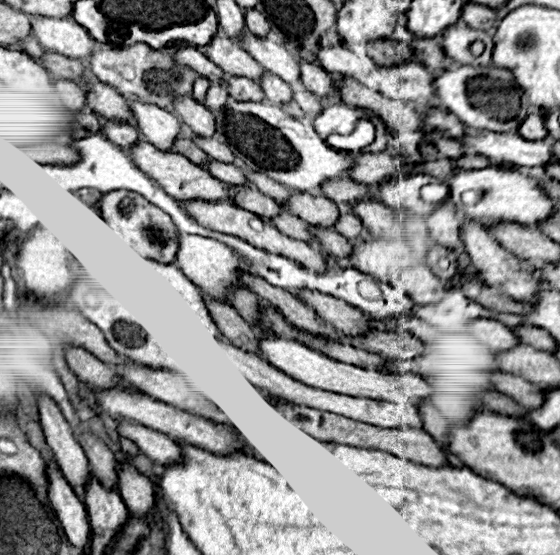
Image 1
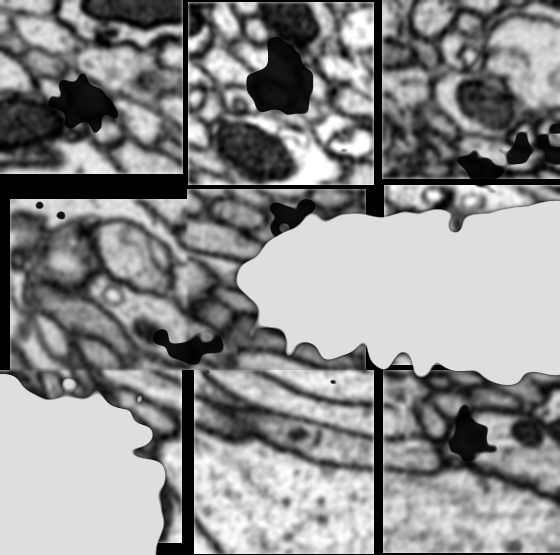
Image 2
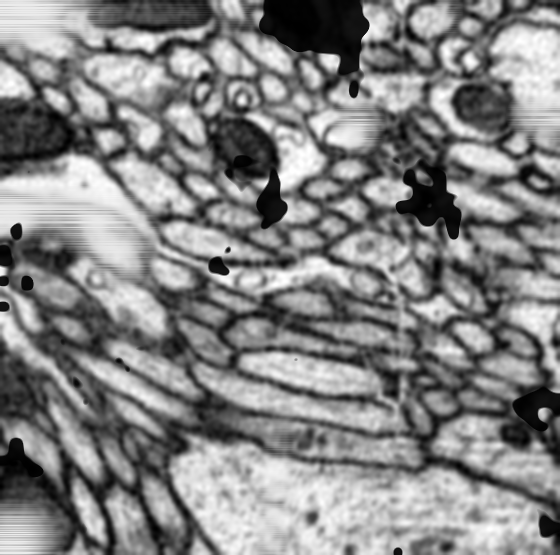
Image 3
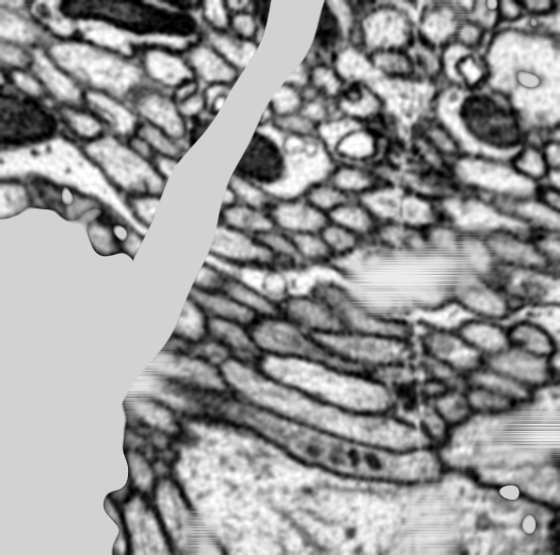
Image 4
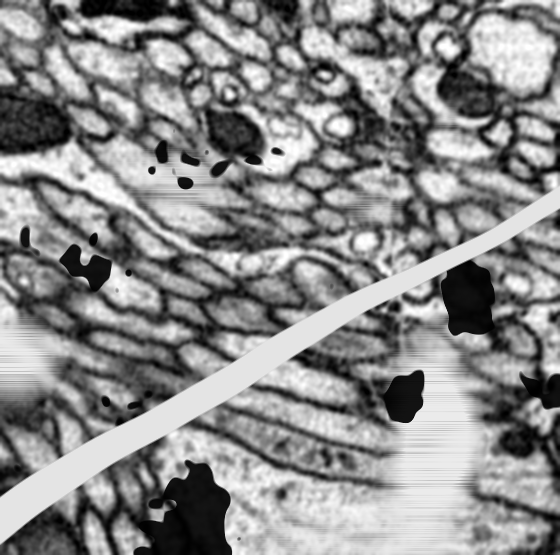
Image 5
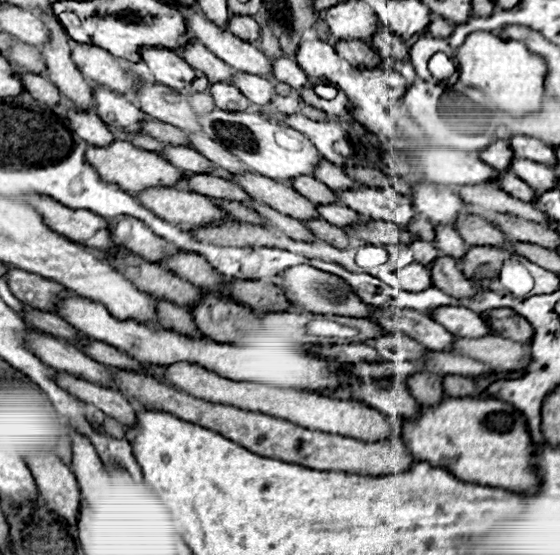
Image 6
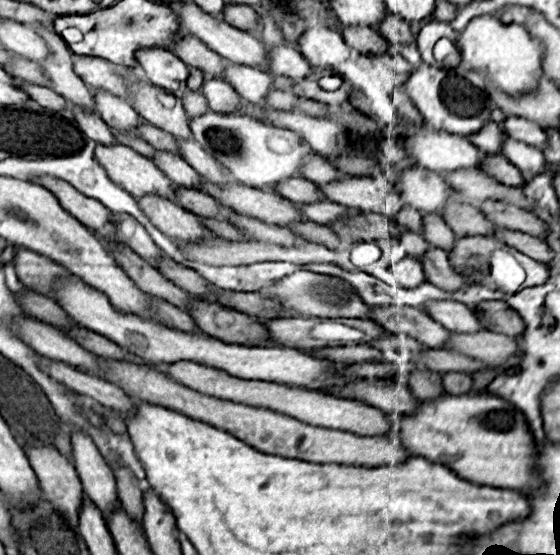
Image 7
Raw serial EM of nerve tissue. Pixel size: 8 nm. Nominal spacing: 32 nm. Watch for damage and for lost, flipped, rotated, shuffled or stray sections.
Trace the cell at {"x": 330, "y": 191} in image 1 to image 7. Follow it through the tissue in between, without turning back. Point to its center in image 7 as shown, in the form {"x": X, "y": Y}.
{"x": 295, "y": 189}

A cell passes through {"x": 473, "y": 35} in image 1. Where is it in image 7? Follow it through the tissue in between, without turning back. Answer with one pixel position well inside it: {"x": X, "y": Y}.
{"x": 431, "y": 32}

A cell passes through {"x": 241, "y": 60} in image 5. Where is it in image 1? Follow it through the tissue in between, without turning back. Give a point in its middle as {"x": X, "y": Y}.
{"x": 276, "y": 91}

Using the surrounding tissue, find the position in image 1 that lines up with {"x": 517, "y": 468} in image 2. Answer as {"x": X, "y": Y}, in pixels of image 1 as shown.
{"x": 516, "y": 477}

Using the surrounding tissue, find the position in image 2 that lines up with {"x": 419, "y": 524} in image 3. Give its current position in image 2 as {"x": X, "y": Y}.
{"x": 432, "y": 526}

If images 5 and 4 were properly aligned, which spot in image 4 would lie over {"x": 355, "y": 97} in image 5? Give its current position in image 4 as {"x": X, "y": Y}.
{"x": 377, "y": 118}

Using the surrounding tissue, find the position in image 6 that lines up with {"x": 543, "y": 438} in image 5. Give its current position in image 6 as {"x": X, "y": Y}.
{"x": 529, "y": 418}

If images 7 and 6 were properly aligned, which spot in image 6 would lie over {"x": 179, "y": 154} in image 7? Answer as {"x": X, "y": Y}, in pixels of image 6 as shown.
{"x": 185, "y": 143}

